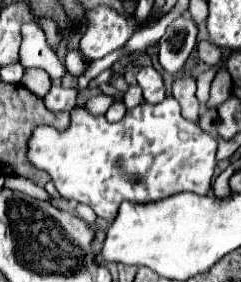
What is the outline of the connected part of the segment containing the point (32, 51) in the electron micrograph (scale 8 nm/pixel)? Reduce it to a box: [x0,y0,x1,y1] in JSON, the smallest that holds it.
[20,24,68,80]

